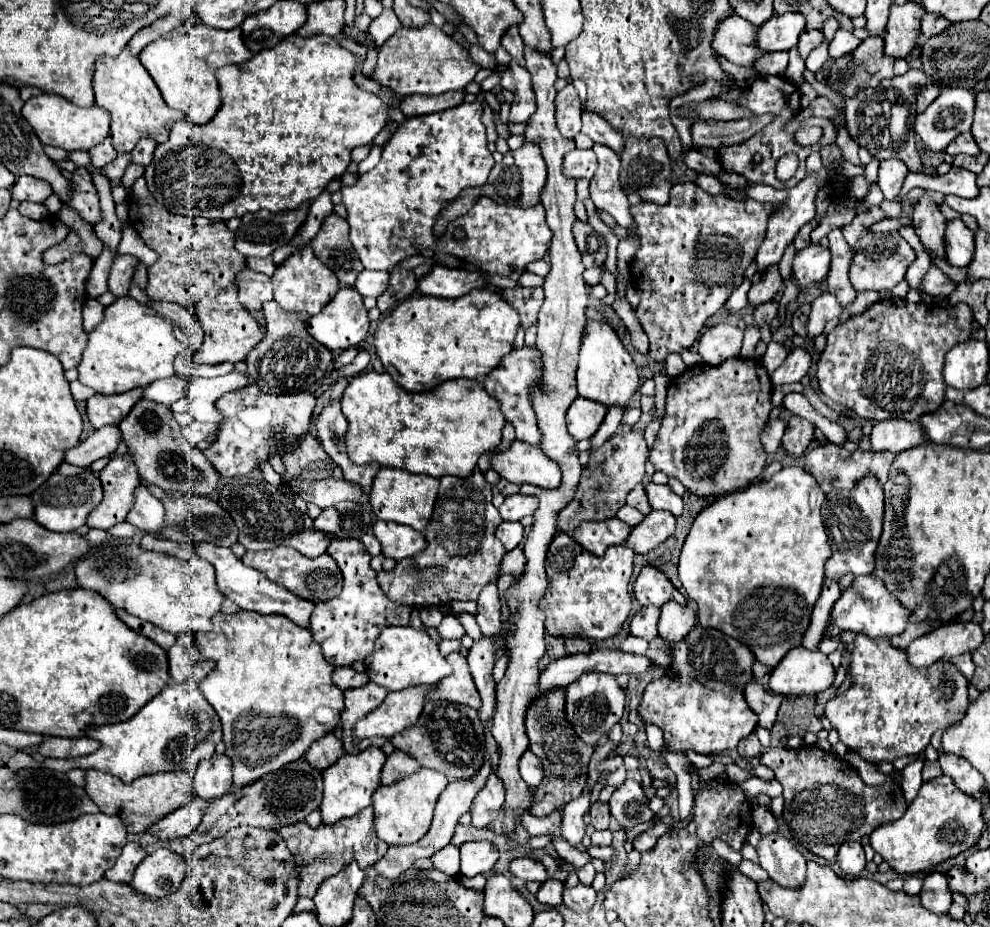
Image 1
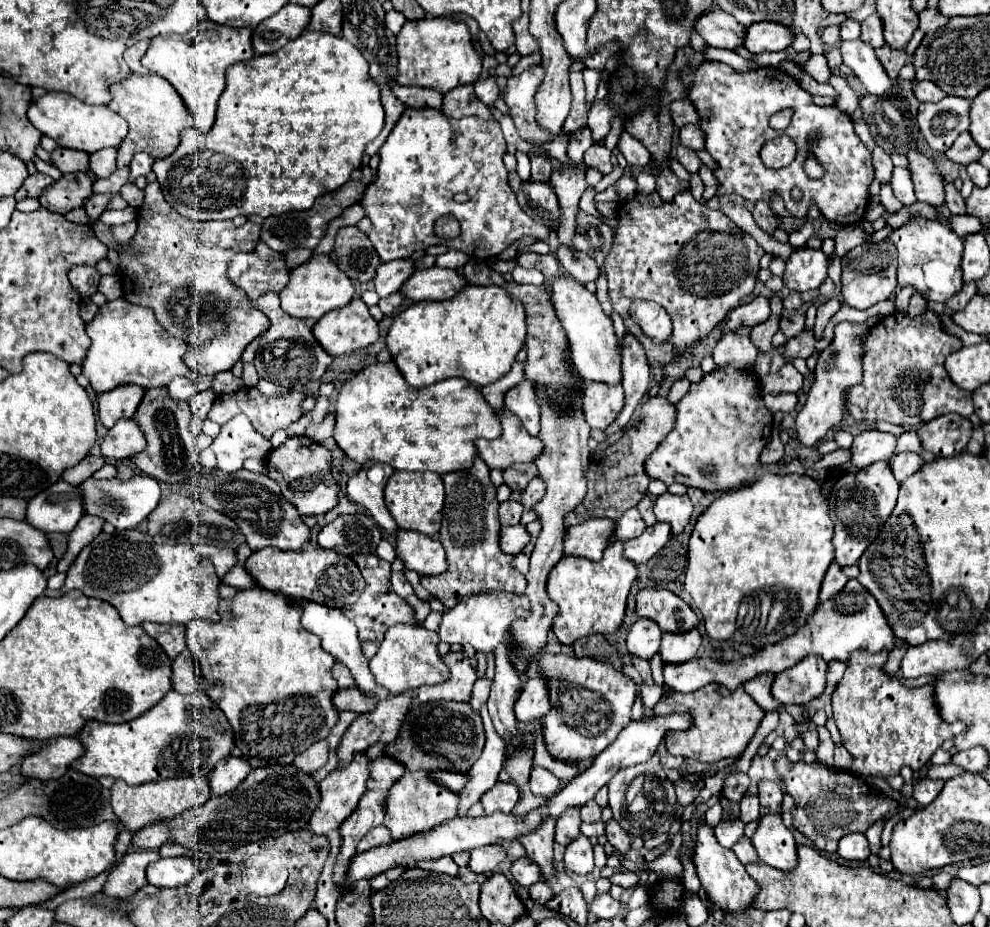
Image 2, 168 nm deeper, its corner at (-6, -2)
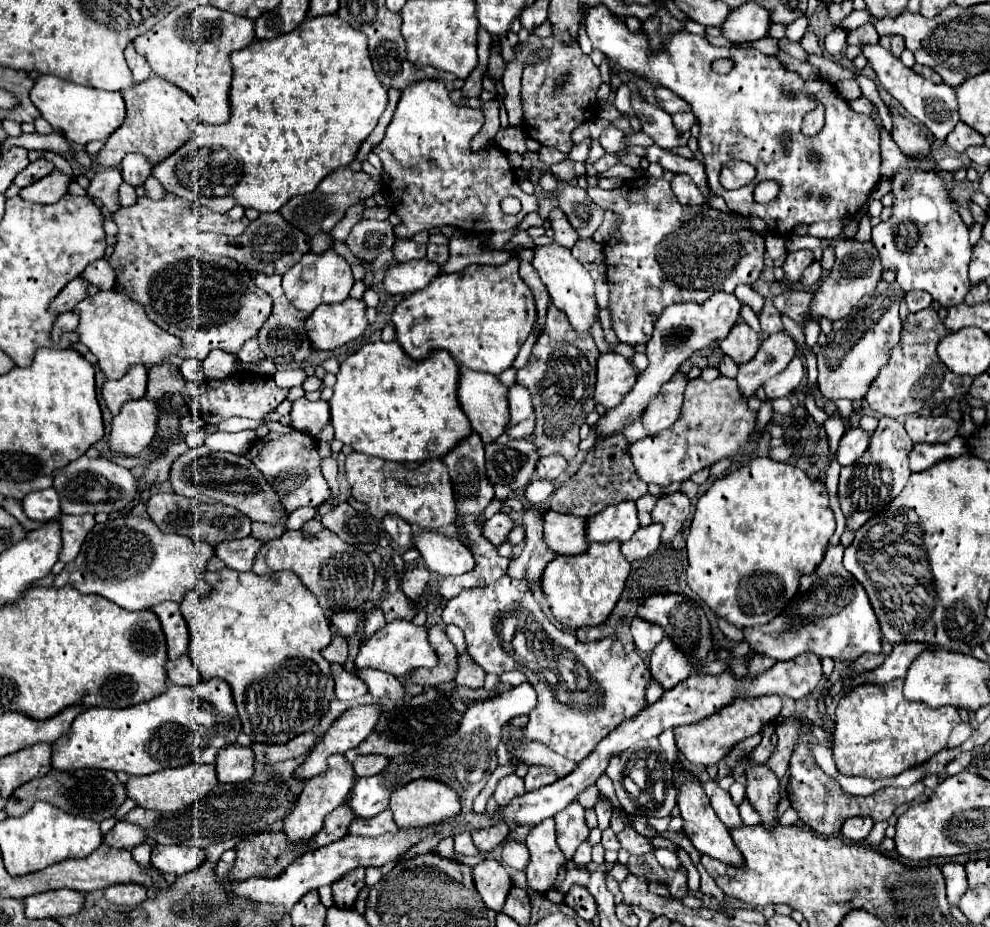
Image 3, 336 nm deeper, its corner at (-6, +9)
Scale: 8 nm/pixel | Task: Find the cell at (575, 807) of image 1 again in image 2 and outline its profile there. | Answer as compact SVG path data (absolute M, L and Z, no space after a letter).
M581 833L569 847L565 849L565 869L573 873L587 875L593 869L593 847L591 841Z

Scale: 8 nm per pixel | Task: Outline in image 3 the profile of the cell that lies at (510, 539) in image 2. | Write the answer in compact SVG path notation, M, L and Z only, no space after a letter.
M497 512L491 520L485 520L483 526L481 526L481 534L495 546L503 544L509 530L513 528L513 520L507 516L507 514L501 514Z

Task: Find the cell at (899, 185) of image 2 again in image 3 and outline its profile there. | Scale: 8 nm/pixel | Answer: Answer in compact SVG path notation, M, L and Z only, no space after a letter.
M901 168L891 176L893 216L873 228L871 242L877 246L883 270L895 270L905 292L927 290L941 306L963 304L969 282L969 228L959 216L957 202L945 188L945 180L935 170Z

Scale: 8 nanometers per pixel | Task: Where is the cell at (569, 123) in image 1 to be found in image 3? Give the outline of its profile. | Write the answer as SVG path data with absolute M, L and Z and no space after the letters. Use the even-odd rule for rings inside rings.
M535 34L529 36L525 44L519 44L515 48L517 60L527 60L533 50L549 48L551 58L545 62L539 62L535 66L529 66L525 62L523 68L523 86L521 86L521 104L523 104L523 124L531 138L539 140L543 146L553 146L567 154L573 146L571 134L573 130L589 120L593 112L597 110L597 90L601 86L599 68L591 62L587 54L581 52L579 44L557 44L553 36L539 38ZM561 76L567 76L567 80L561 80Z

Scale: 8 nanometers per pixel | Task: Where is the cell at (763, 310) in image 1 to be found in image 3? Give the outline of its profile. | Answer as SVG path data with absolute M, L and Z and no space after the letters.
M815 260L815 262L805 270L805 274L803 274L803 278L801 278L801 284L803 284L803 286L813 286L813 284L821 278L821 274L823 274L821 262Z

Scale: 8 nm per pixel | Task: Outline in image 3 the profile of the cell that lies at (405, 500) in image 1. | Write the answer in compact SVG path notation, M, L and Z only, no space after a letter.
M353 452L345 460L345 476L355 500L365 502L369 506L369 514L375 520L383 520L385 514L395 514L411 526L421 526L417 530L437 530L441 526L453 524L455 520L457 512L451 478L443 460L427 460L417 470L409 470L395 462Z

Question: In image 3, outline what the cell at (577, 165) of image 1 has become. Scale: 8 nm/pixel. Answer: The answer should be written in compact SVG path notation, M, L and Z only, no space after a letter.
M609 126L609 128L605 128L605 130L601 132L599 142L601 142L601 146L603 146L609 154L617 154L619 150L625 148L625 132L619 130L619 128L615 128L615 126Z

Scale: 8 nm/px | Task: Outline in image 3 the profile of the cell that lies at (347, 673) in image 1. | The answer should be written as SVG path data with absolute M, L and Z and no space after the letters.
M335 636L331 640L331 644L327 648L323 648L323 656L329 660L329 662L339 662L339 664L345 664L347 662L347 642L341 640L341 636Z

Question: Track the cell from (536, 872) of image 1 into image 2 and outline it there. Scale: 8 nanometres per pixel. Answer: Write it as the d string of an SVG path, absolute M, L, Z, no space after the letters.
M521 857L511 865L511 873L515 877L515 881L523 887L531 887L533 883L537 883L541 879L541 871L539 867L529 859L529 857Z

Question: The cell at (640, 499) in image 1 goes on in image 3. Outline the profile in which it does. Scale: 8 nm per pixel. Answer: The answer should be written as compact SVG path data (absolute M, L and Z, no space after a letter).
M645 494L643 498L639 498L635 504L637 504L637 516L639 516L639 524L641 526L649 526L651 524L651 510L655 506L657 498L651 496L651 494Z

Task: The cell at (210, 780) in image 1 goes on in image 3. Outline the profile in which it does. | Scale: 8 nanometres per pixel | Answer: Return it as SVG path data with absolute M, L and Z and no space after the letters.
M229 744L221 748L217 756L217 778L225 784L241 784L253 778L255 774L255 756L251 748Z

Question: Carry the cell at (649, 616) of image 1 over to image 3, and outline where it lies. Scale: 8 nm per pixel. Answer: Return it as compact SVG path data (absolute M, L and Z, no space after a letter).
M635 618L631 622L631 634L633 634L633 640L635 640L639 652L651 652L665 638L661 628L657 628L655 624L641 620L641 618Z

